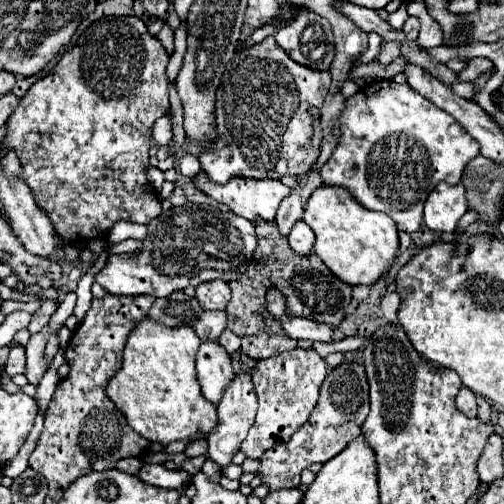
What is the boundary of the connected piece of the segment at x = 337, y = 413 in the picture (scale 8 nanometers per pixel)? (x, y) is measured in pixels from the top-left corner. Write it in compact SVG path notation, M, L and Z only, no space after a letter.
M342 362L338 368L330 370L322 388L320 400L314 406L306 424L292 436L290 442L278 444L262 456L262 482L270 486L270 490L280 488L298 488L302 470L310 468L312 464L328 462L336 454L340 454L350 440L354 440L368 414L368 380L364 374L364 366L354 362Z

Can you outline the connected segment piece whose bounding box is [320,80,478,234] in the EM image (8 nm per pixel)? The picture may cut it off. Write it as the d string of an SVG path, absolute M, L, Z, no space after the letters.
M392 80L372 82L348 98L340 126L340 144L320 170L324 184L346 188L364 208L386 212L408 234L420 228L422 208L434 186L442 180L448 184L458 184L466 164L478 156L478 142L474 142L474 138L450 114L422 98L418 92L410 90L408 84L396 84Z

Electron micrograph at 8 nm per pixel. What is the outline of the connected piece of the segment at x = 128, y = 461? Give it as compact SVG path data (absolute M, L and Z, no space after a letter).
M124 458L122 462L118 462L116 464L116 468L118 470L122 470L122 472L126 472L126 474L138 474L138 470L142 468L142 460L138 460L138 458Z

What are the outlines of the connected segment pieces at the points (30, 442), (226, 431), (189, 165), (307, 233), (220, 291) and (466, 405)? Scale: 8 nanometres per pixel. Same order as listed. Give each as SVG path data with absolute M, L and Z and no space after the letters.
M38 414L38 416L36 416L36 422L34 422L34 426L32 426L32 430L30 430L24 446L22 446L20 452L16 454L16 458L4 464L2 476L16 478L18 474L22 474L22 472L28 468L28 456L30 456L30 452L36 448L36 442L38 442L38 438L40 438L40 434L42 434L42 428L44 428L44 416Z
M240 374L226 388L226 394L218 406L218 426L206 436L208 456L214 462L218 462L222 468L232 462L236 452L240 452L240 444L244 442L250 426L254 424L254 416L256 416L256 398L254 398L252 380L250 380L250 374Z
M186 154L186 156L182 156L182 158L178 160L178 170L180 170L184 176L192 178L192 180L196 180L196 176L202 172L198 158L192 156L192 154Z
M302 220L294 224L294 228L290 230L288 236L290 248L294 250L294 254L298 256L310 256L312 254L312 244L314 244L314 232L310 230L310 226L306 226Z
M204 282L196 288L196 300L204 310L226 308L230 300L230 288L226 282Z
M462 388L456 396L456 408L466 414L468 418L476 418L476 400L474 400L474 394L472 390L468 388Z

